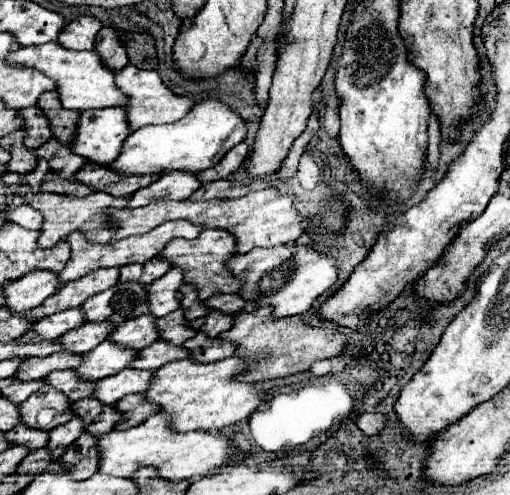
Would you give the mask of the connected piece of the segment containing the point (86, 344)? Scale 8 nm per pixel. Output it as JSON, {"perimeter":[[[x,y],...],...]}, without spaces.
{"perimeter":[[[83,323],[81,327],[71,329],[59,337],[61,343],[65,343],[63,351],[73,355],[87,353],[93,347],[97,347],[103,339],[107,339],[111,327],[111,323]]]}

